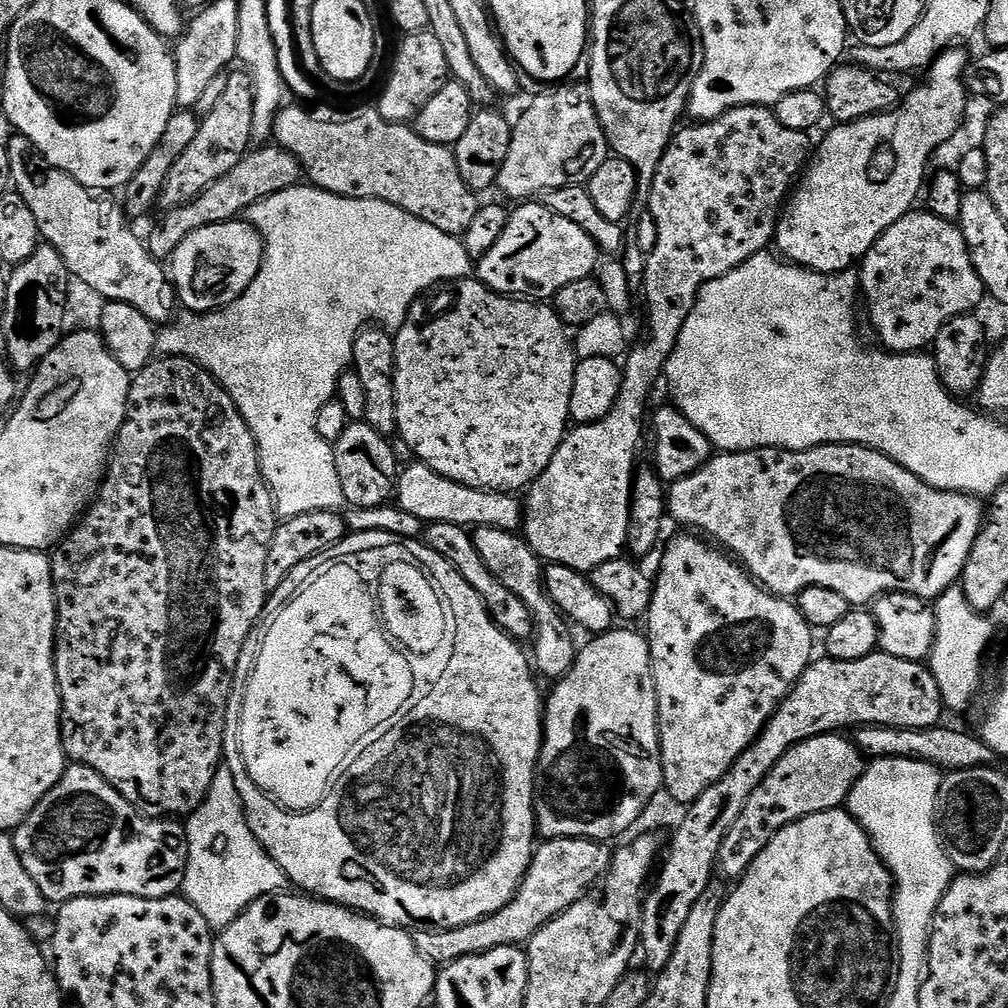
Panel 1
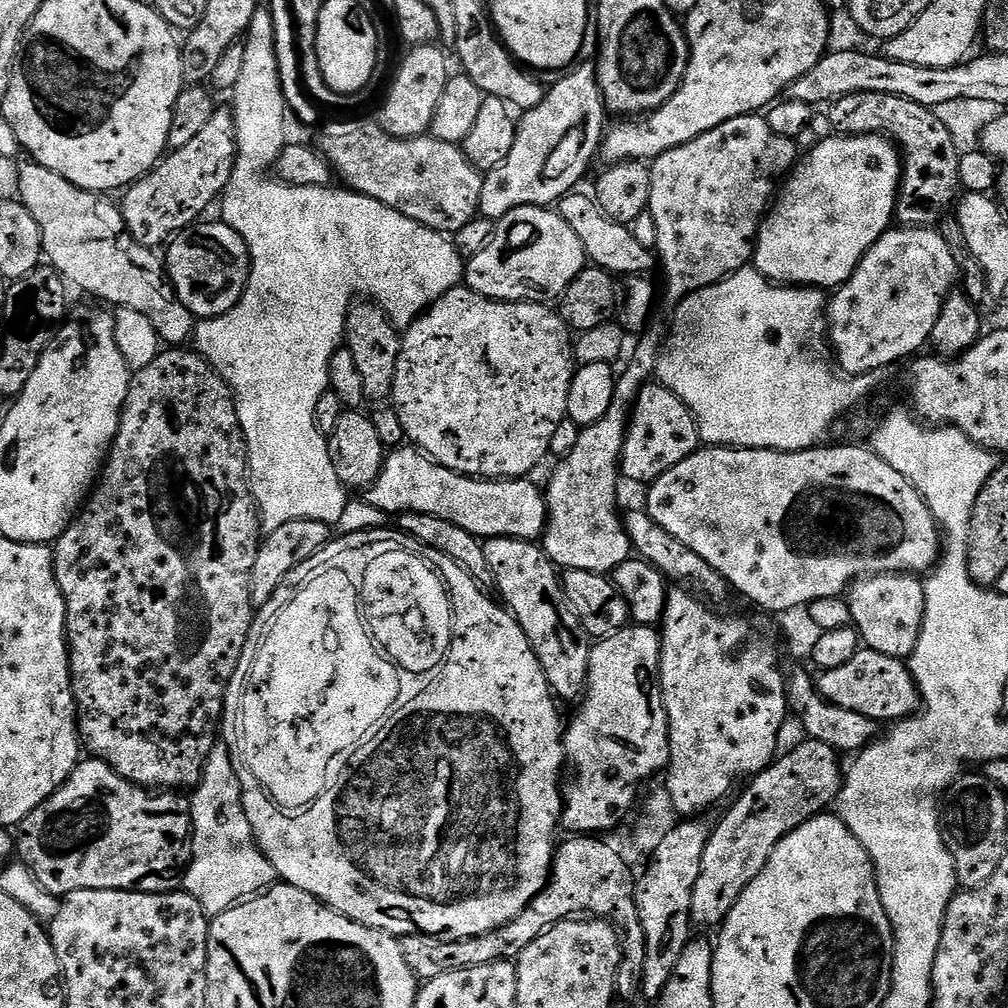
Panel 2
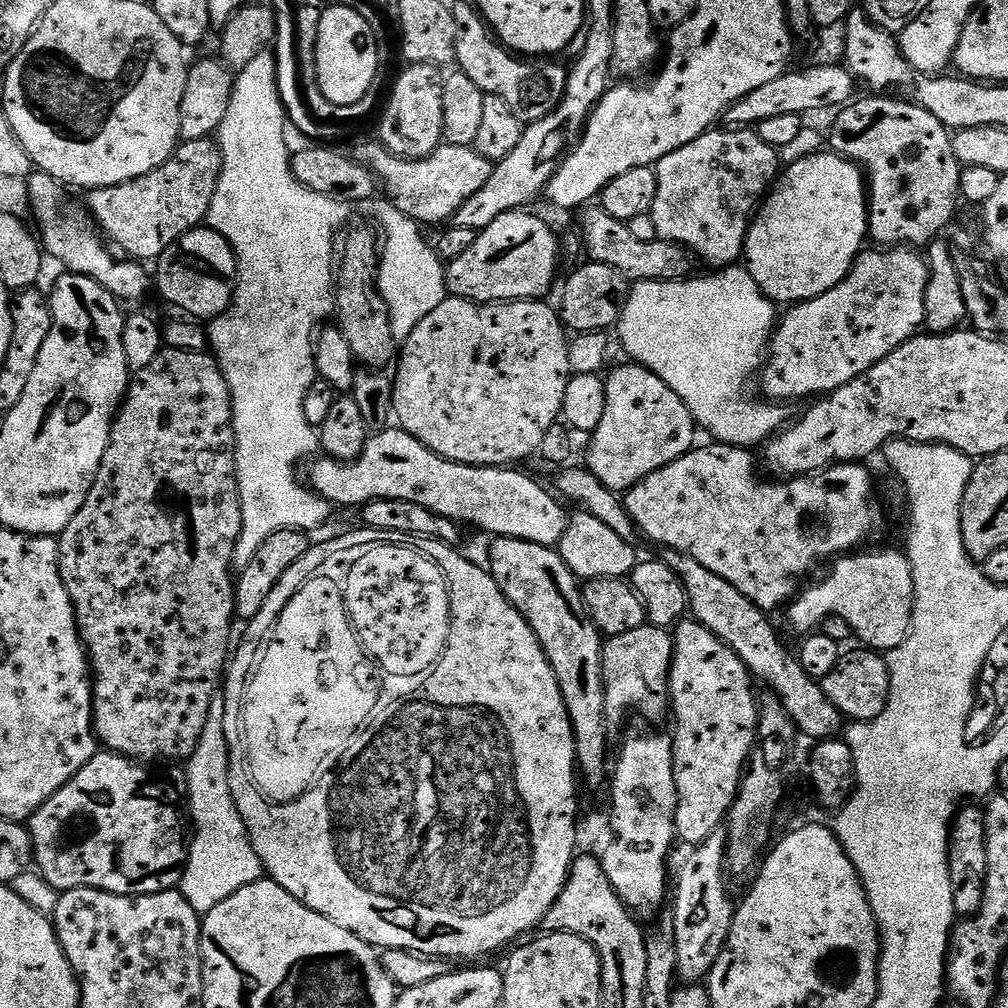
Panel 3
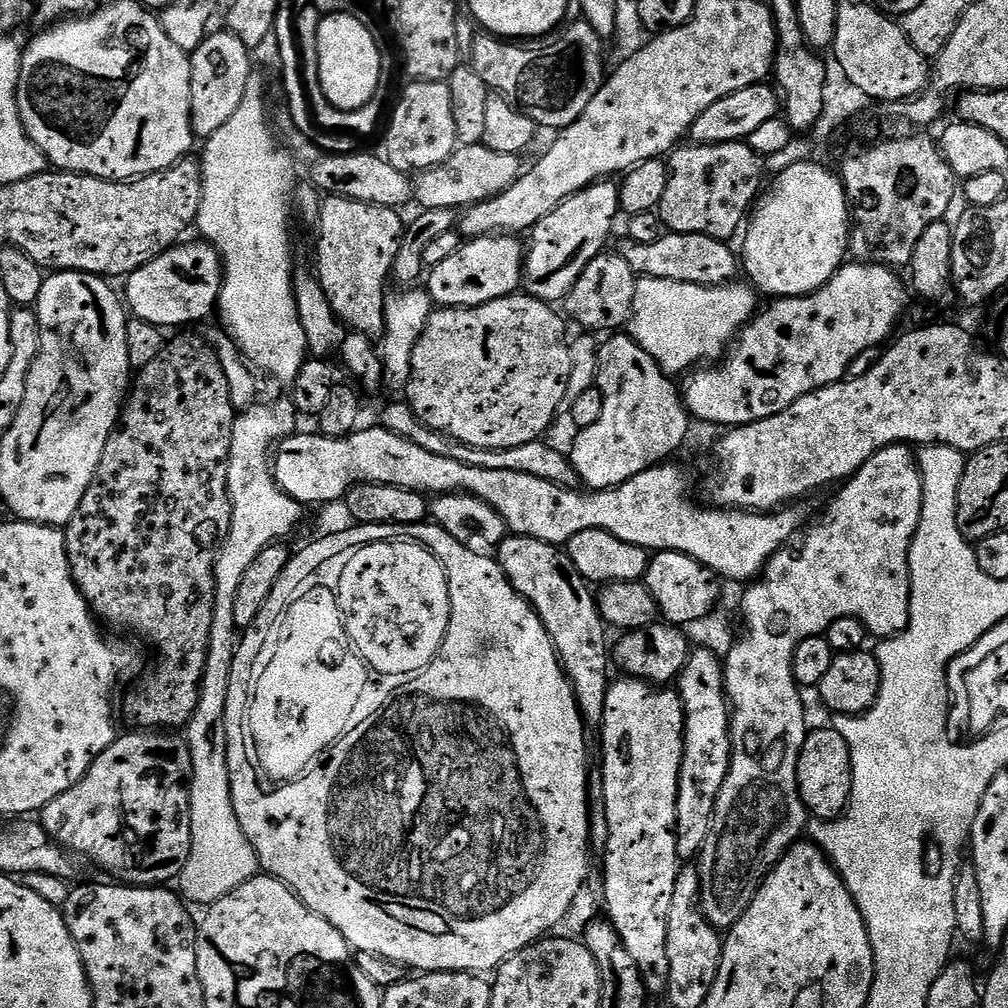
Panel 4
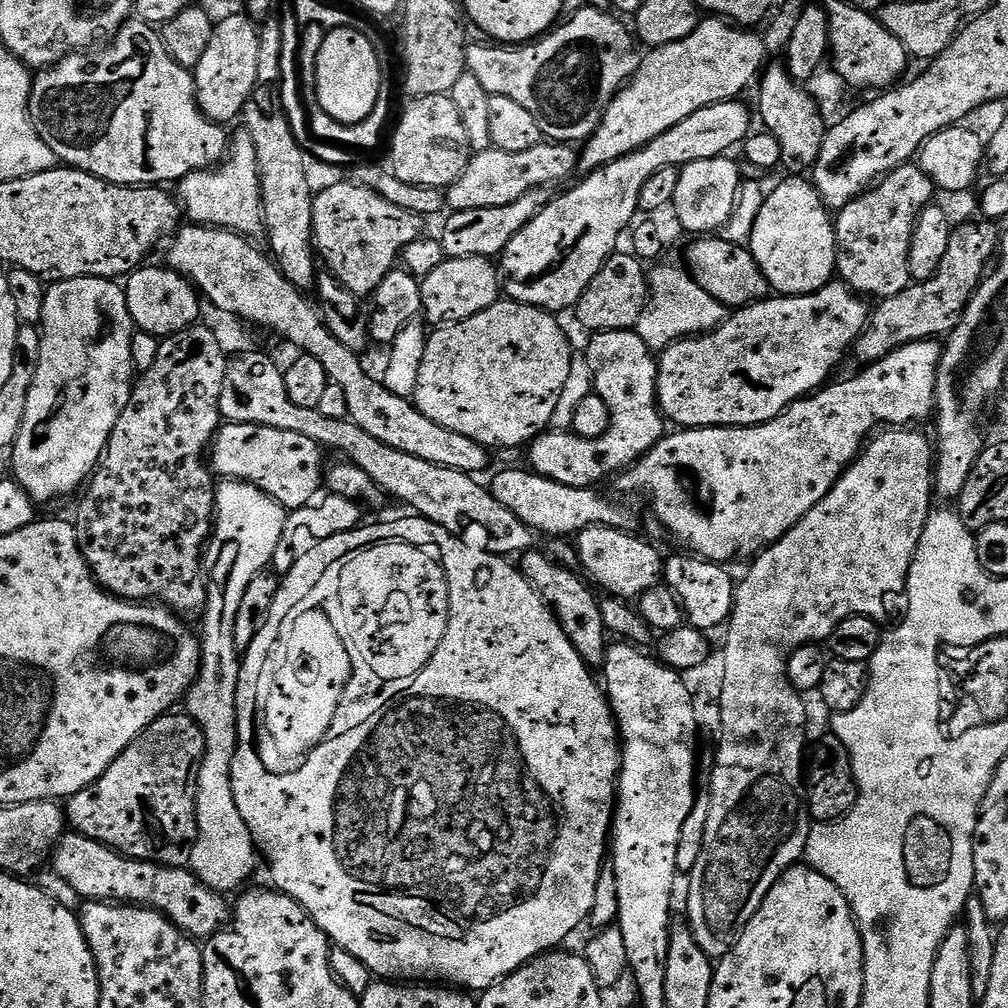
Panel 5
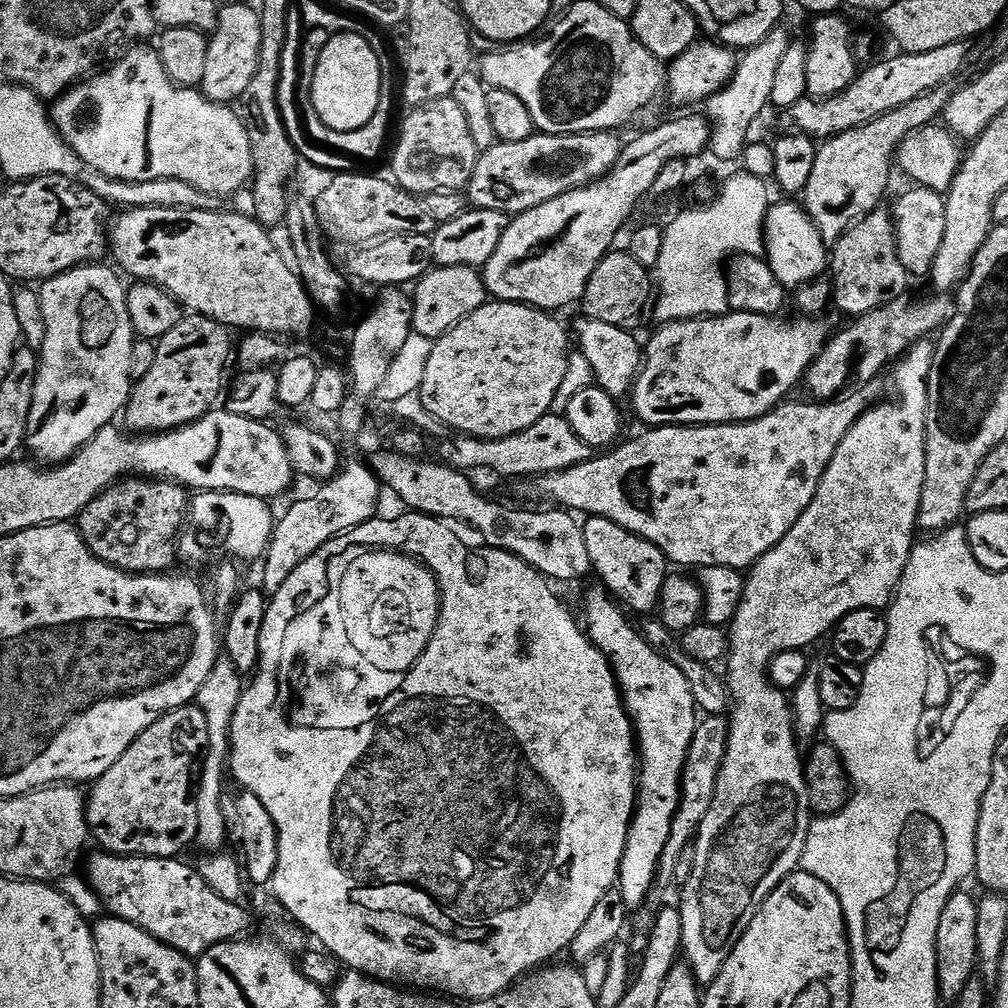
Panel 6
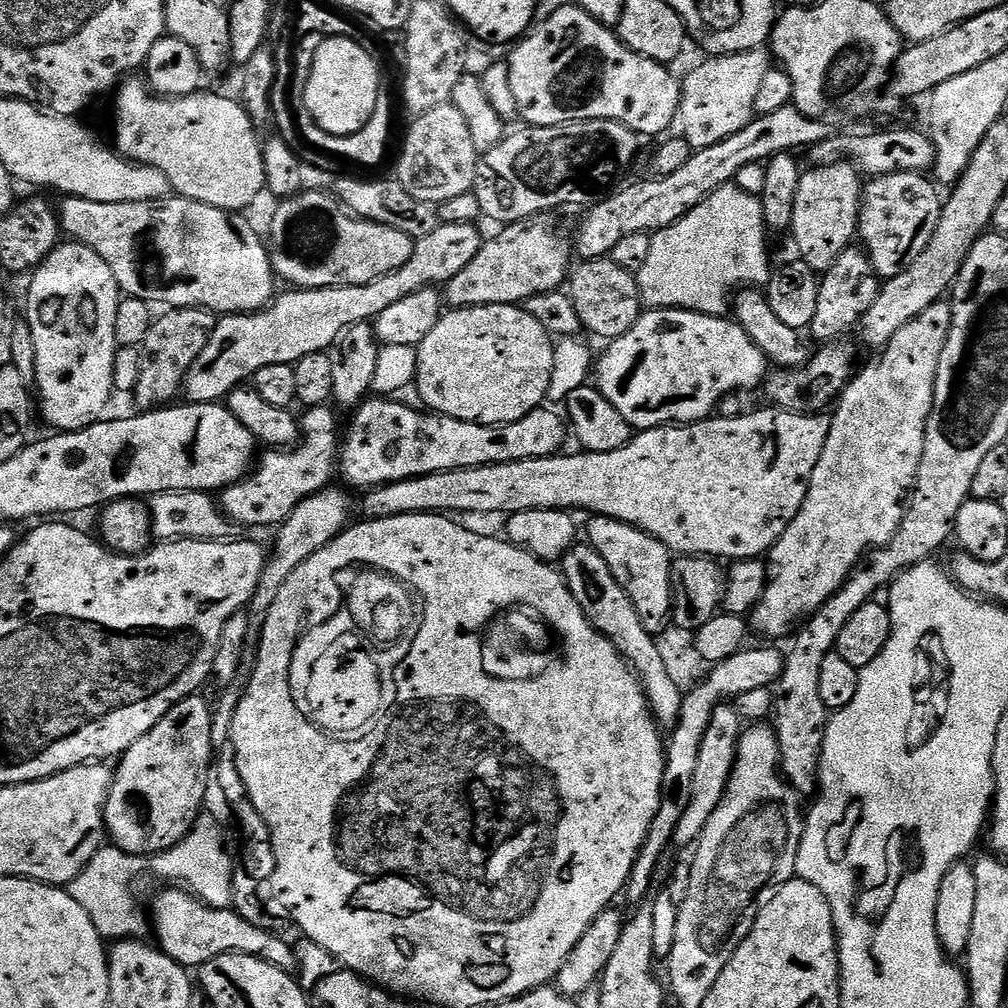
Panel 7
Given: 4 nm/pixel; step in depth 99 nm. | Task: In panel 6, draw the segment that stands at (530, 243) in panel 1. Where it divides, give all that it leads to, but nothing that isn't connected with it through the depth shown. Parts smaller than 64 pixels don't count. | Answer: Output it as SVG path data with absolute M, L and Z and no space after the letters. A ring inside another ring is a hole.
M433 267L424 273L414 285L414 295L411 297L411 331L417 336L424 336L427 340L437 341L444 333L449 332L451 328L469 316L474 310L478 310L486 302L486 293L484 290L484 281L481 273L475 268L441 268Z

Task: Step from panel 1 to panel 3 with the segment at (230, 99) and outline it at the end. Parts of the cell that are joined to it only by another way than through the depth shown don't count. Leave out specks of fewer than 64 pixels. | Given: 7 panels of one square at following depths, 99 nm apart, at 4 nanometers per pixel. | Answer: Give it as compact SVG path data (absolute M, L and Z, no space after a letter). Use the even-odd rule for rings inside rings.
M215 139L185 140L167 162L150 170L150 174L118 186L91 189L92 197L86 204L101 233L111 243L113 240L125 257L155 262L182 234L207 221L221 170L222 154Z

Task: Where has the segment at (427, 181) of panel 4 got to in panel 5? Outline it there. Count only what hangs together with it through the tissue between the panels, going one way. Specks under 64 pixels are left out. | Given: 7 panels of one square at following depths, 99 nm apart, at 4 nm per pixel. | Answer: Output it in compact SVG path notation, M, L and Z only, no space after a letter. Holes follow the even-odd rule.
M541 142L521 152L493 147L487 152L477 152L464 173L446 189L447 205L452 212L510 206L528 192L547 189L547 184L566 179L576 168L576 156L578 160L578 152L572 148L575 147L564 142Z

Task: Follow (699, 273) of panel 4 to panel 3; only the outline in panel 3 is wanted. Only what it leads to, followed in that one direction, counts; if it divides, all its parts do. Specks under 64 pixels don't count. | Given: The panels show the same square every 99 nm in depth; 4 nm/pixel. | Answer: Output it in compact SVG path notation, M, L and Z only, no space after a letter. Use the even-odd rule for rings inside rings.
M599 206L585 207L580 214L580 232L584 235L584 248L588 251L589 261L618 270L629 282L680 282L689 275L687 272L691 270L693 261L680 245L659 238L654 242L642 242L630 234L625 221L610 218L610 214Z

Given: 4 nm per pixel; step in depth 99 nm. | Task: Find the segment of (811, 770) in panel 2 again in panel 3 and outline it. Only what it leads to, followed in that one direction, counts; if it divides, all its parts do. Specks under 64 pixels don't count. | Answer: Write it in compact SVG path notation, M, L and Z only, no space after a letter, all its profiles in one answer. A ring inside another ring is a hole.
M723 831L710 834L706 842L695 845L688 861L680 868L680 877L675 877L676 906L671 921L676 938L676 975L684 982L703 981L710 973L714 962L728 945L728 935L734 915L734 900L728 897L726 877L727 835Z

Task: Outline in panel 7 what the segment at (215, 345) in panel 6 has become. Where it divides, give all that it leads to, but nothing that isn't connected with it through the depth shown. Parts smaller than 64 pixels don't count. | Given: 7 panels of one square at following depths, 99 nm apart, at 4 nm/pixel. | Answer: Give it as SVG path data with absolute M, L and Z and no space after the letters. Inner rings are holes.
M174 308L165 313L165 316L157 315L153 319L143 344L139 345L142 370L138 374L134 399L140 410L171 405L181 395L188 371L198 354L202 354L208 335L216 328L217 317L207 308Z

